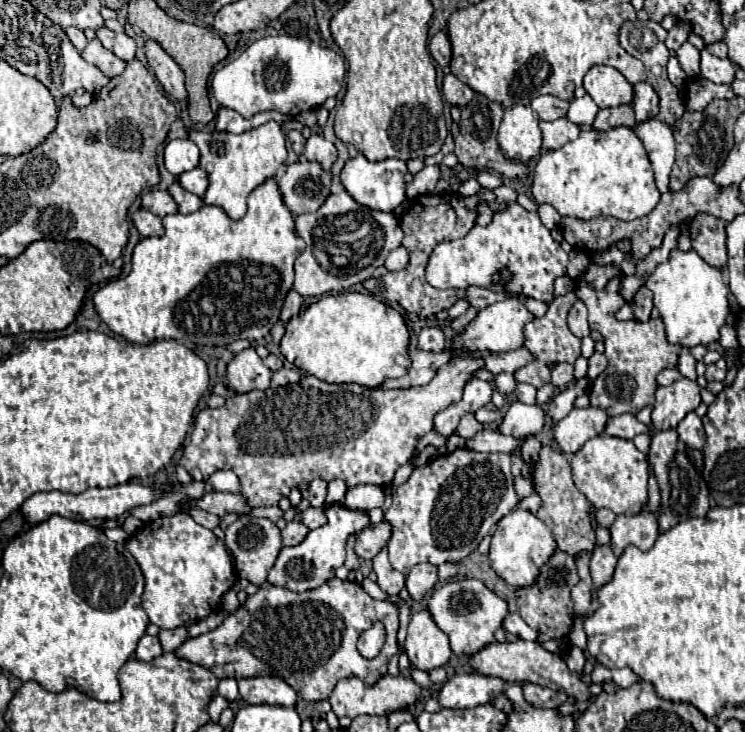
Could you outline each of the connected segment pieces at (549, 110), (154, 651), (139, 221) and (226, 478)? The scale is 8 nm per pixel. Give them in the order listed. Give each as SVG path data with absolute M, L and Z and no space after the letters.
M538 96L532 100L530 106L538 112L540 120L558 120L558 118L566 116L570 102L560 100L556 96Z
M146 634L146 636L140 638L138 648L136 648L136 658L138 658L138 660L148 662L148 660L158 658L160 654L162 654L162 644L160 644L158 636L150 636L150 634Z
M140 208L140 210L136 210L132 214L132 222L134 222L136 230L140 232L140 236L144 236L144 238L146 236L162 236L164 234L162 220L156 214L152 214L152 212L144 210L144 208Z
M218 470L210 476L210 484L214 486L216 492L238 492L240 482L238 476L232 470Z

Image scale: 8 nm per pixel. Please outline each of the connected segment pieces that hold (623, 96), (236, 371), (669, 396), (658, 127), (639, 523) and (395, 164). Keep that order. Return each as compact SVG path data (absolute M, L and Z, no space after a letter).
M594 66L584 76L584 90L592 96L598 108L630 104L634 98L630 82L612 66Z
M248 348L236 354L228 364L226 388L234 394L266 390L270 386L270 376L270 368L264 366L262 358L254 352L254 348Z
M680 378L670 386L658 386L652 412L652 428L676 428L680 420L700 404L700 386L696 380Z
M652 118L648 122L636 124L636 134L644 142L652 168L656 170L656 186L664 194L670 190L670 172L674 166L676 142L670 124L660 124L660 120Z
M642 508L638 514L632 514L632 516L620 514L616 522L610 526L610 534L612 534L610 546L616 552L616 556L620 556L628 544L638 546L640 550L648 550L652 548L652 544L660 534L658 514L646 508Z
M358 154L356 158L350 158L346 162L342 170L342 184L358 204L380 212L394 212L406 200L404 174L406 174L406 162L402 160L388 158L382 162L368 162L362 154Z

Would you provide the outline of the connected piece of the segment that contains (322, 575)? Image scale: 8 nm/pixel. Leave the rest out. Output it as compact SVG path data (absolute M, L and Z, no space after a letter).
M340 504L328 506L326 518L328 518L328 522L316 530L310 530L302 544L294 546L294 548L282 548L280 550L276 564L268 574L270 584L288 588L292 592L304 592L304 590L312 590L312 588L322 586L326 580L330 580L334 576L334 570L344 564L348 538L352 534L362 532L370 524L368 512L350 510L350 508L344 508Z

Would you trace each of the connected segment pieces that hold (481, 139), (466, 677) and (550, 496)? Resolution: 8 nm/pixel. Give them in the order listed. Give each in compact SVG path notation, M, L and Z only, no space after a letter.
M476 94L472 102L468 102L464 108L462 108L462 120L460 120L460 136L456 138L456 148L454 148L454 154L458 156L460 164L466 166L466 168L472 168L472 170L494 170L498 174L504 174L508 178L526 178L528 174L528 168L526 164L520 164L520 162L512 162L508 160L500 148L498 148L498 142L496 142L496 132L498 132L498 126L500 126L500 118L502 118L502 110L504 106L498 104L498 102L492 102L488 100L484 94Z
M456 674L444 682L438 702L442 708L474 708L480 704L494 702L504 692L500 678L482 674Z
M542 446L540 456L532 466L532 482L534 482L536 494L542 498L542 506L536 516L552 530L558 548L568 554L580 554L580 552L590 554L596 544L592 516L590 516L592 504L574 486L566 456L560 450L554 450L552 446Z

